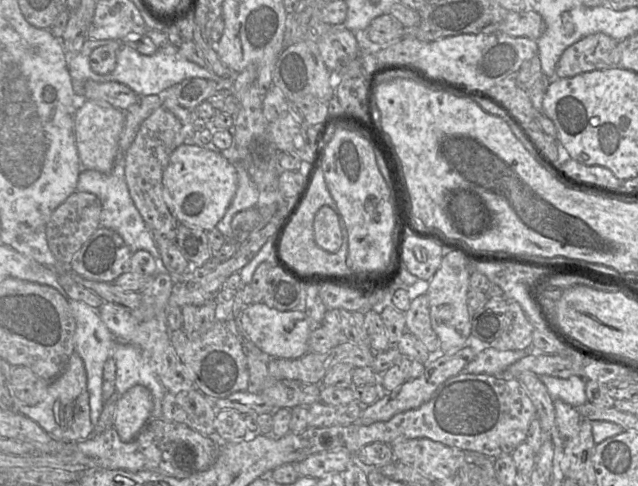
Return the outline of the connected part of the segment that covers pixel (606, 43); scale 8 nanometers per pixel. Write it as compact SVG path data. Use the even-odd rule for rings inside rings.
M603 33L588 35L561 55L555 78L568 78L594 70L618 66L618 41Z

